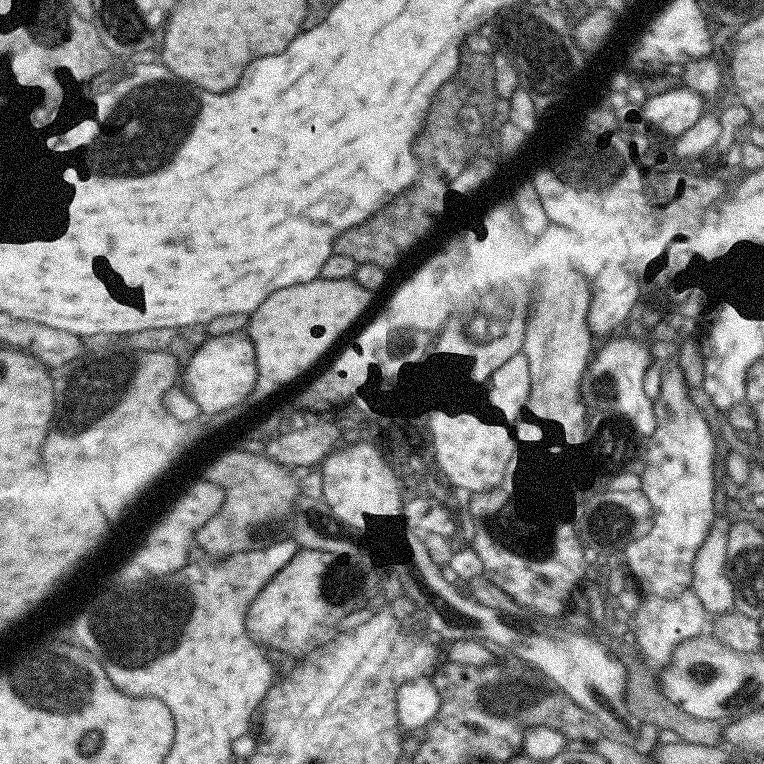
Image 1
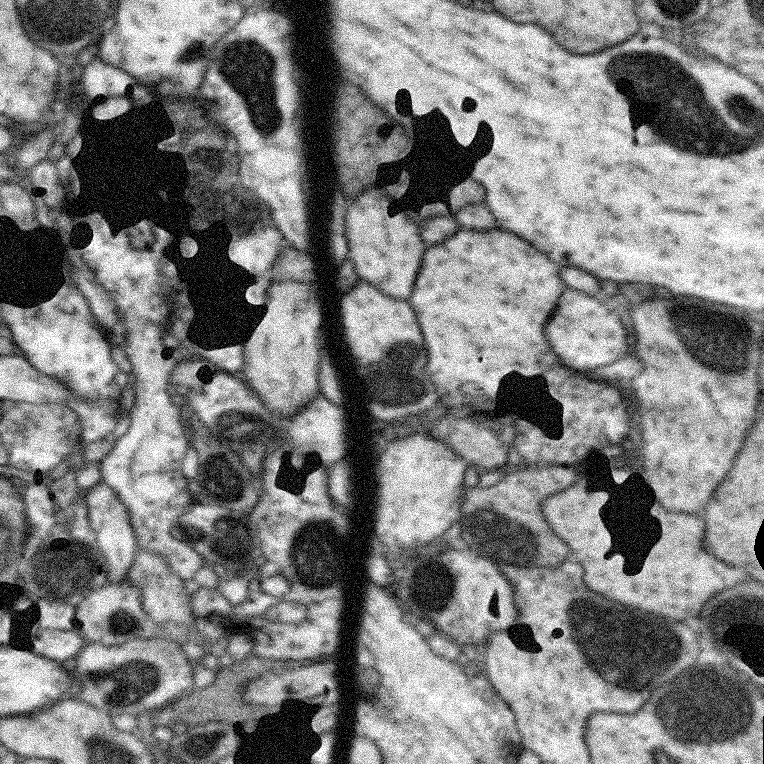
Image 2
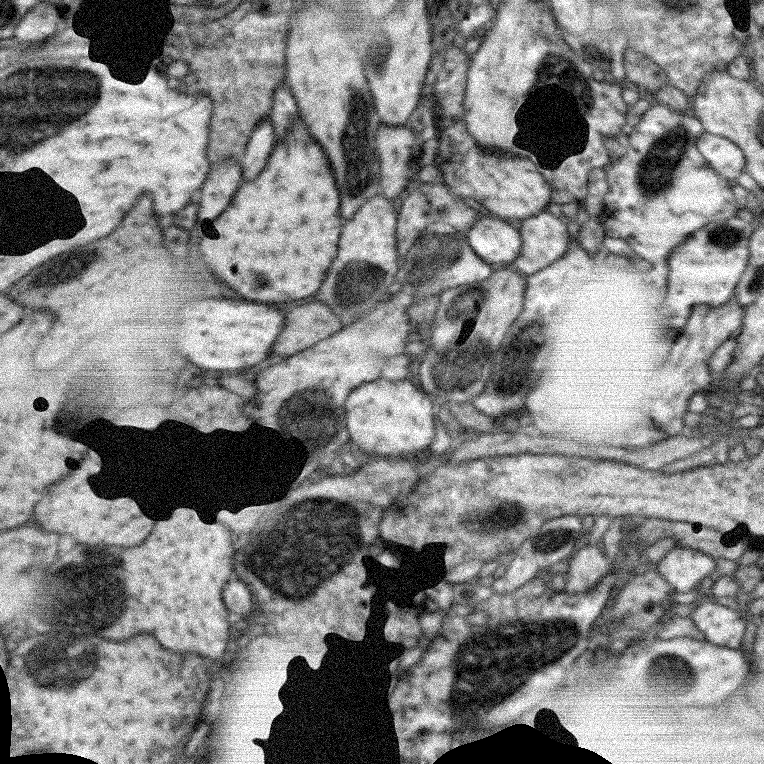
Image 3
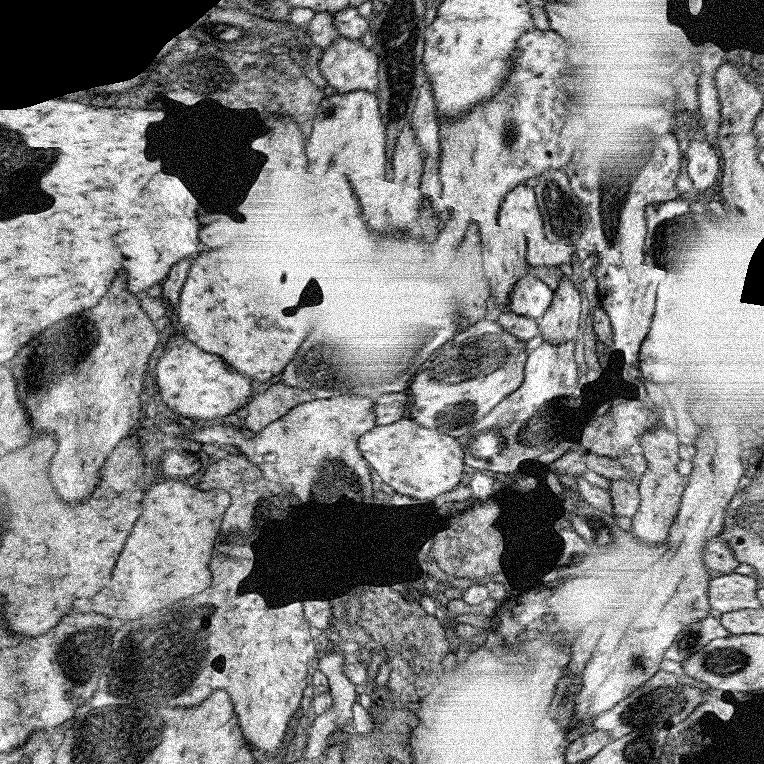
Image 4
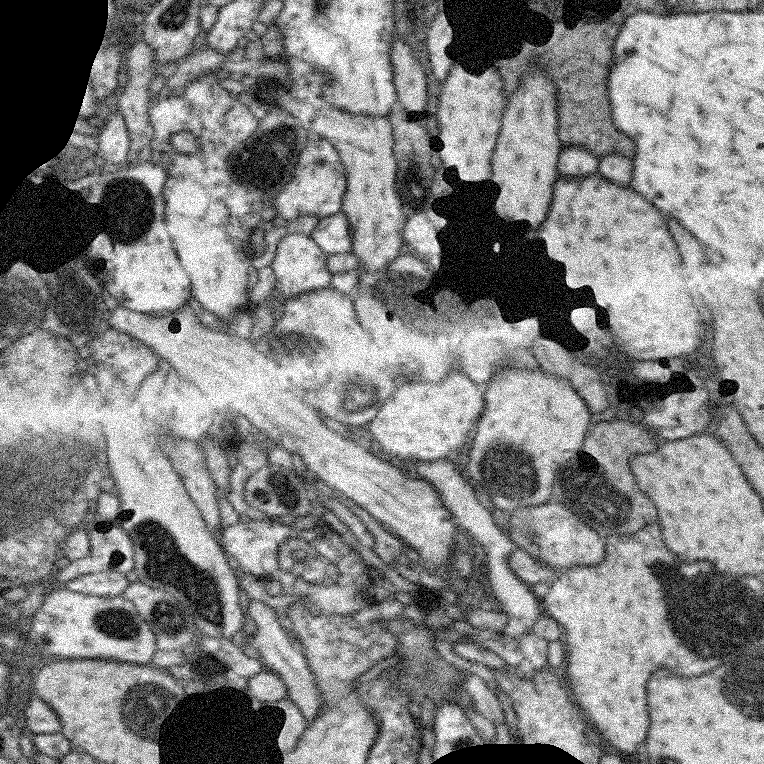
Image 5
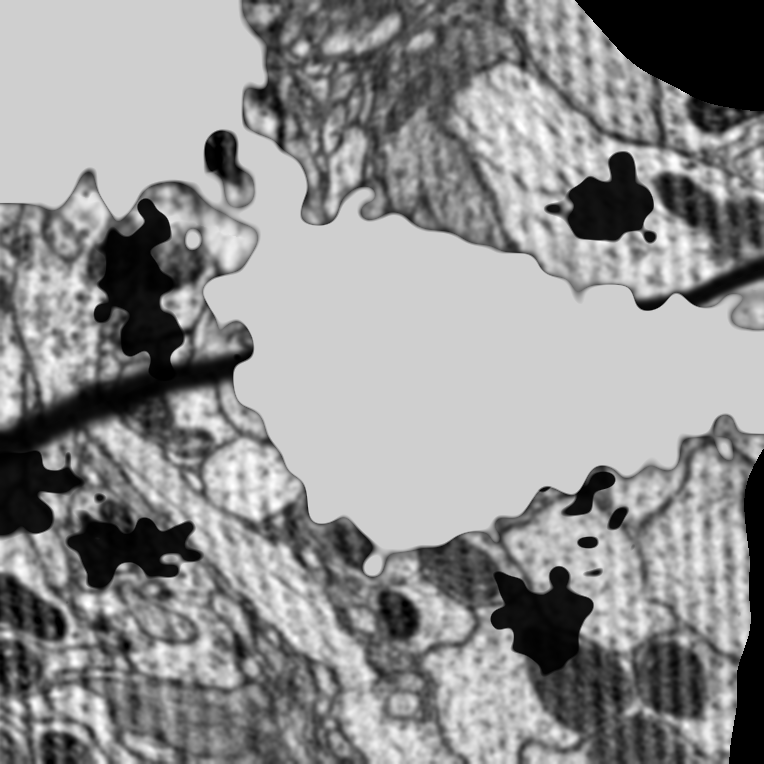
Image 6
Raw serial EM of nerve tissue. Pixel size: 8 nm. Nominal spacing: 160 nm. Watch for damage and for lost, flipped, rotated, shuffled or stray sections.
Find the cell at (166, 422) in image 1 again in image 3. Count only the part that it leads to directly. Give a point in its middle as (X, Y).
(92, 295)

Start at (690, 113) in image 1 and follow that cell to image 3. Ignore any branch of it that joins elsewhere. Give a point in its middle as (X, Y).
(569, 7)

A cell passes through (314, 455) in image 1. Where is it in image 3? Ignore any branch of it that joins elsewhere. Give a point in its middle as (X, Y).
(309, 324)

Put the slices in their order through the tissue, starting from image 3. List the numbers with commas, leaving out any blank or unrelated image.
3, 4, 5, 6, 2, 1

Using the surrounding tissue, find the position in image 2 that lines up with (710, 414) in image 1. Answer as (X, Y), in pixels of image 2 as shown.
(110, 448)

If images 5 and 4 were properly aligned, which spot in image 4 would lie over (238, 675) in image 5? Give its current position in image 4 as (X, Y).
(611, 726)

